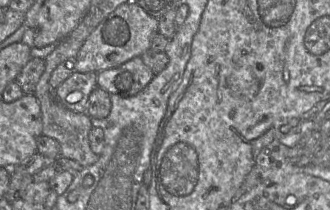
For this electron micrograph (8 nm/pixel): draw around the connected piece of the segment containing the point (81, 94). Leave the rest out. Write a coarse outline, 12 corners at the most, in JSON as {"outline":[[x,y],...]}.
{"outline":[[73,72],[54,92],[69,110],[86,113],[96,72]]}

